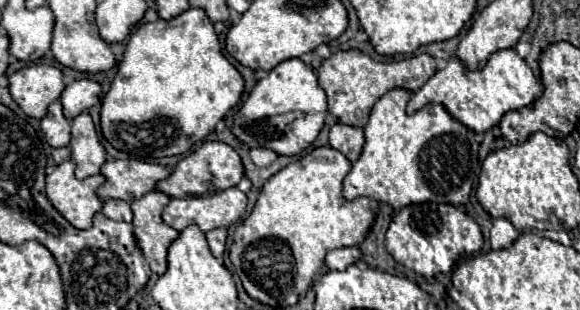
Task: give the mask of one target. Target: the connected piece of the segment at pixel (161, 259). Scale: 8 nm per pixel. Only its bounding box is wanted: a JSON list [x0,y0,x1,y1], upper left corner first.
[132,190,178,276]

